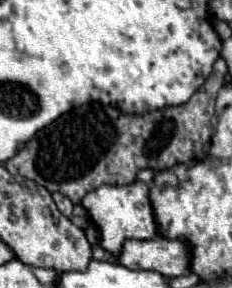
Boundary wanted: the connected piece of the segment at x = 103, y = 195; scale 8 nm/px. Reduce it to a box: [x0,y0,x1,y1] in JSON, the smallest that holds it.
[82,181,158,255]

